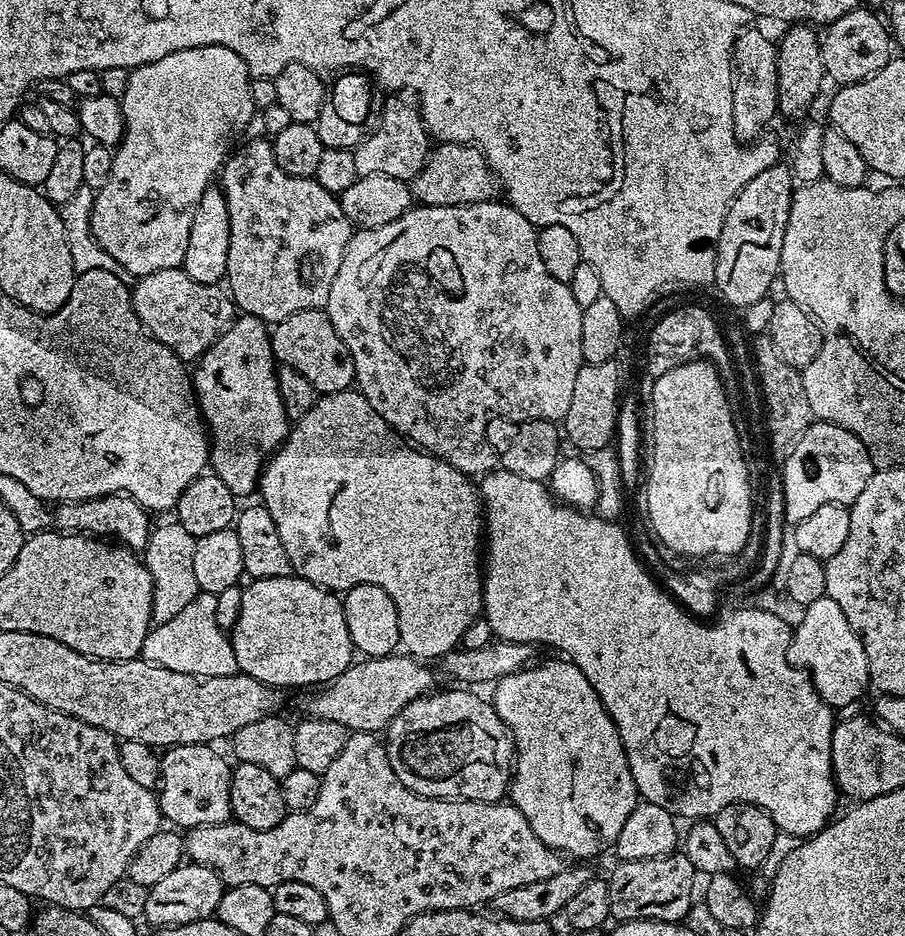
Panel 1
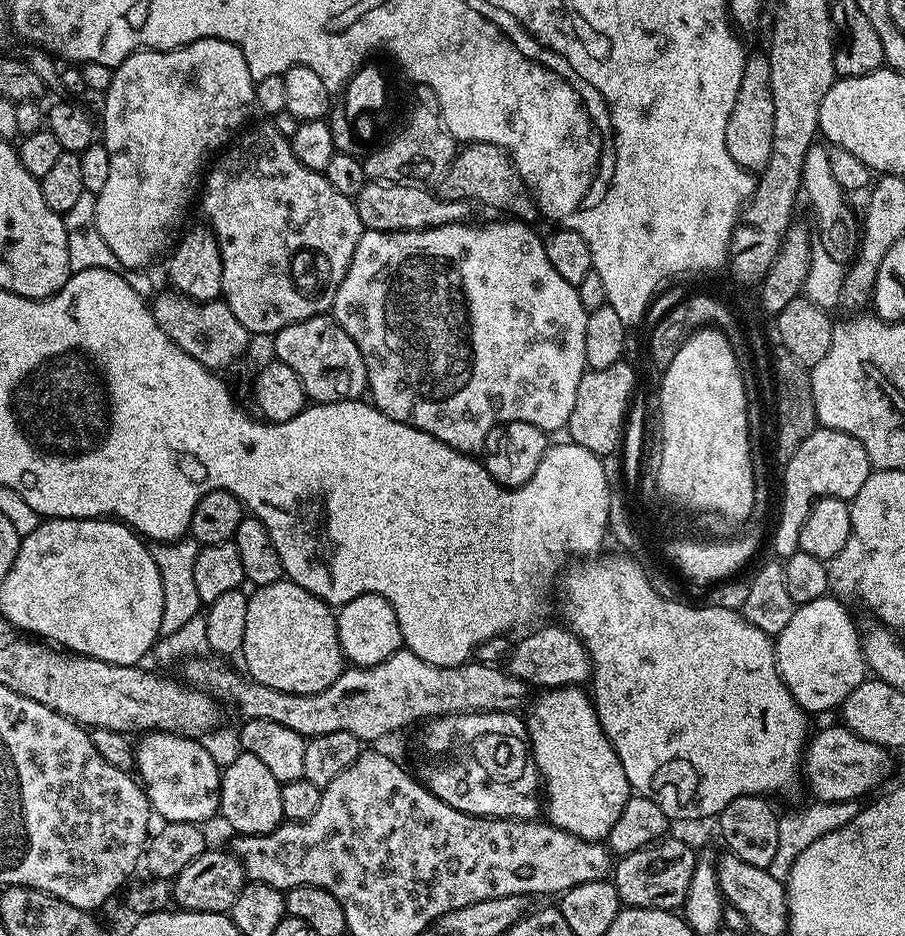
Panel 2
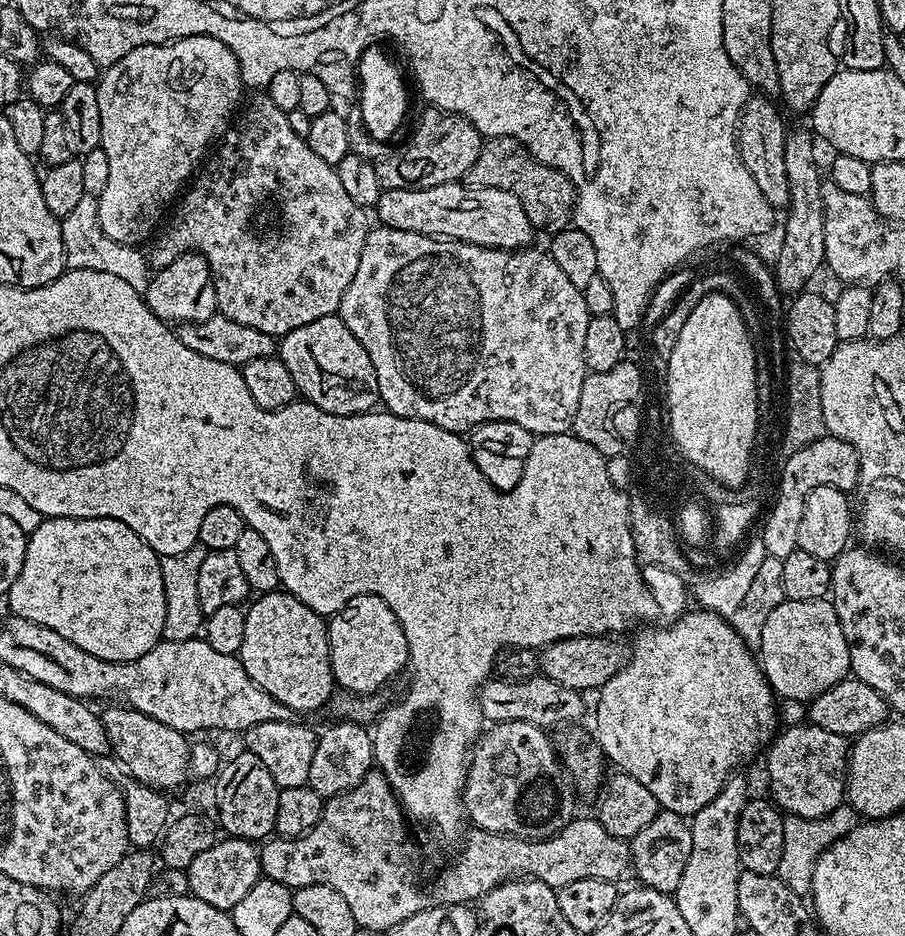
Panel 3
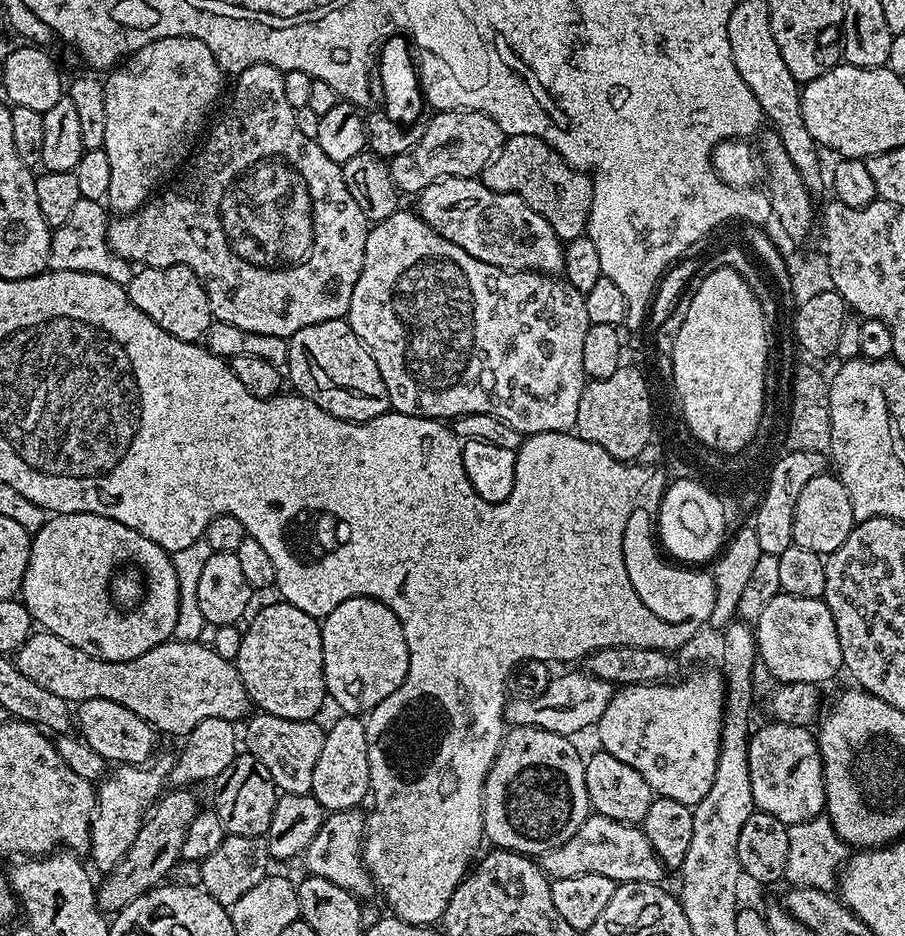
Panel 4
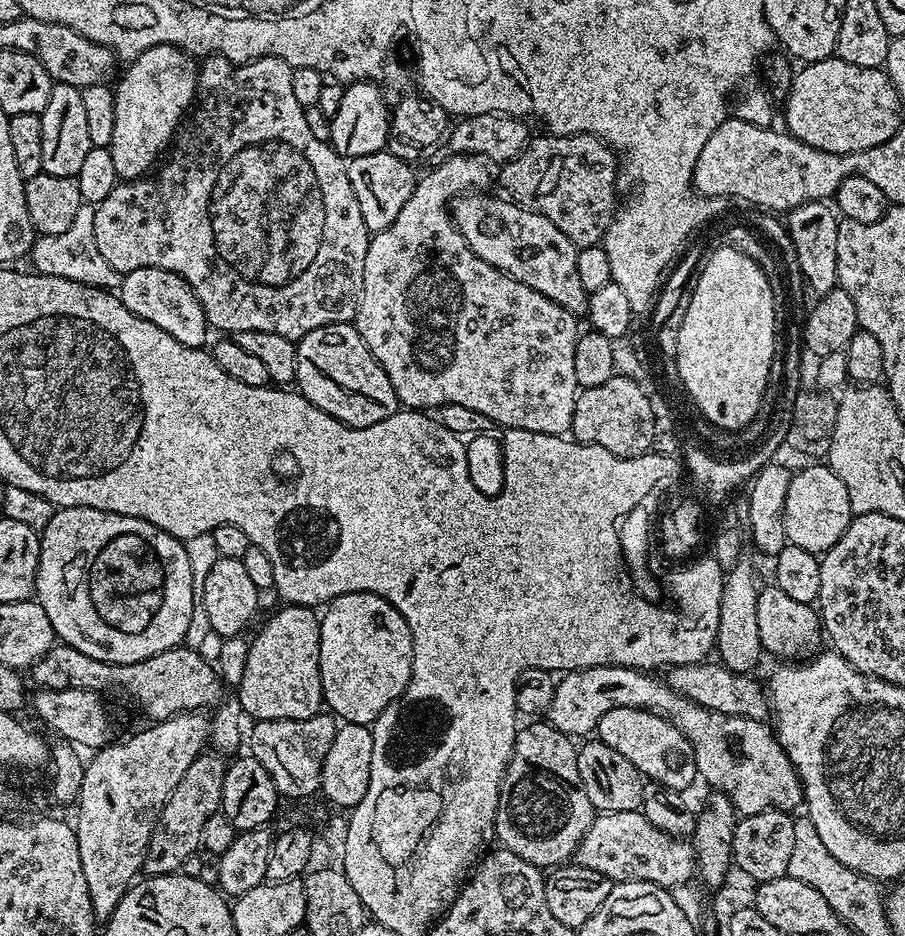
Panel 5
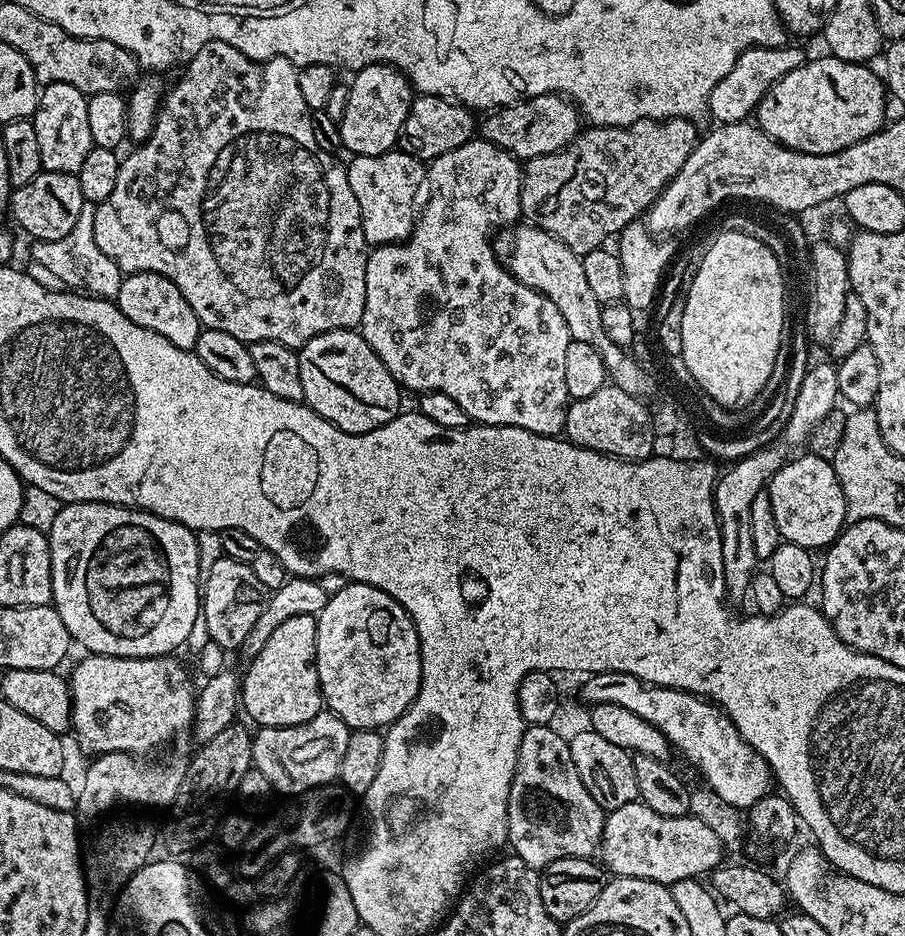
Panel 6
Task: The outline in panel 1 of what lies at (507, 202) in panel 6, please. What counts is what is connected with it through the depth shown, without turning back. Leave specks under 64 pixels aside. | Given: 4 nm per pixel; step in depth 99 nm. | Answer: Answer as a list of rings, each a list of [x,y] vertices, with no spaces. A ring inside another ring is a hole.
[[[493,198],[462,206],[413,206],[406,214],[402,214],[402,218],[386,222],[386,226],[353,231],[346,246],[346,254],[342,254],[342,266],[338,266],[338,275],[334,277],[334,286],[330,286],[326,309],[334,330],[338,330],[338,338],[346,342],[346,350],[350,350],[350,358],[354,358],[354,384],[366,402],[374,406],[376,413],[387,422],[397,437],[427,452],[429,456],[436,456],[469,478],[483,477],[497,467],[497,449],[492,449],[488,441],[488,423],[491,420],[563,421],[566,410],[570,410],[570,398],[574,395],[578,370],[585,363],[582,354],[584,309],[574,302],[574,294],[566,284],[558,282],[558,278],[550,278],[550,270],[546,270],[542,254],[538,254],[536,225],[522,218],[522,214],[511,204],[499,204],[498,201]]]

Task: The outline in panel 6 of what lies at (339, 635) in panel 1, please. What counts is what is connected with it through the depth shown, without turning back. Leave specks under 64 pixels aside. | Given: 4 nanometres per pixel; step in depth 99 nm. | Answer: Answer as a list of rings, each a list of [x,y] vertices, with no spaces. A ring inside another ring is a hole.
[[[297,614],[282,622],[258,656],[242,672],[242,712],[260,728],[298,726],[310,722],[325,707],[316,669],[316,616]]]

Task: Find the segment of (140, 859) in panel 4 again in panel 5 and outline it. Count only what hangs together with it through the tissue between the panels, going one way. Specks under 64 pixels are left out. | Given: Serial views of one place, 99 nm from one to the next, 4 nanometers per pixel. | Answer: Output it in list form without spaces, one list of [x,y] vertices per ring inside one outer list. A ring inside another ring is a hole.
[[[201,754],[197,760],[190,762],[190,770],[182,774],[182,782],[174,786],[170,798],[162,806],[160,817],[146,846],[142,869],[145,877],[171,876],[179,873],[183,869],[186,858],[195,856],[201,851],[202,825],[206,822],[206,818],[210,818],[210,814],[220,811],[226,767],[223,755],[208,755]]]

